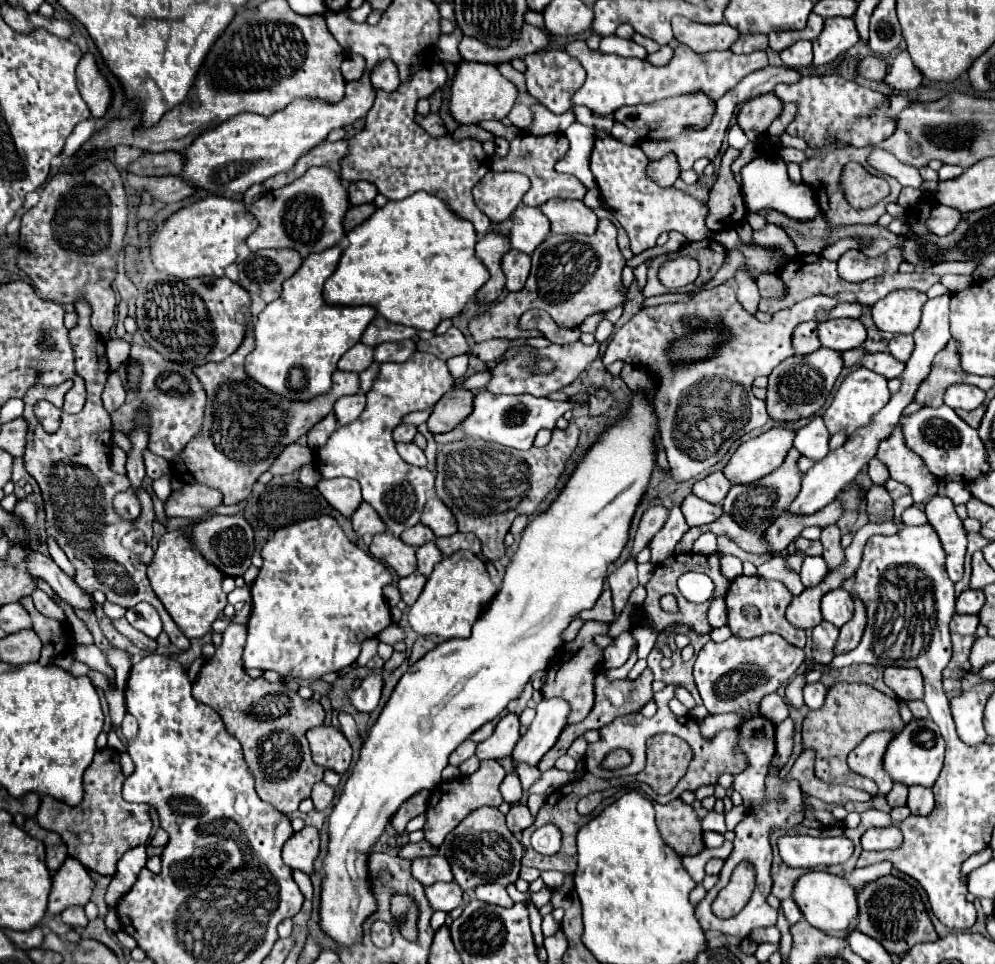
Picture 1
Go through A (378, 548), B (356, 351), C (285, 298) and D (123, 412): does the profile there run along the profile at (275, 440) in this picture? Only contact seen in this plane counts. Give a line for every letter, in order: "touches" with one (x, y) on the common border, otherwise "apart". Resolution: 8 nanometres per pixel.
A: apart
B: touches (347, 370)
C: touches (271, 390)
D: touches (203, 416)

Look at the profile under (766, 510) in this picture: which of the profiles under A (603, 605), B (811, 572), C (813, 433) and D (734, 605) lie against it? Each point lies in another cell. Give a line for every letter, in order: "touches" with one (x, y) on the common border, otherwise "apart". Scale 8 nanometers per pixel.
A: apart
B: apart
C: touches (797, 450)
D: apart

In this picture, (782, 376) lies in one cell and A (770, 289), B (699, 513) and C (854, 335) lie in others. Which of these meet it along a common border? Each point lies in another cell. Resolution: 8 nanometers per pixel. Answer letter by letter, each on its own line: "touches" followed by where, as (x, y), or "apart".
A: apart
B: apart
C: touches (831, 348)

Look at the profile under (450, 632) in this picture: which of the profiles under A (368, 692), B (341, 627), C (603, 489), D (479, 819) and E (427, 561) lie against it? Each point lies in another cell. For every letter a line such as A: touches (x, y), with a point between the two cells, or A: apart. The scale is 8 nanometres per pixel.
A: apart
B: apart
C: touches (475, 621)
D: apart
E: touches (434, 565)

